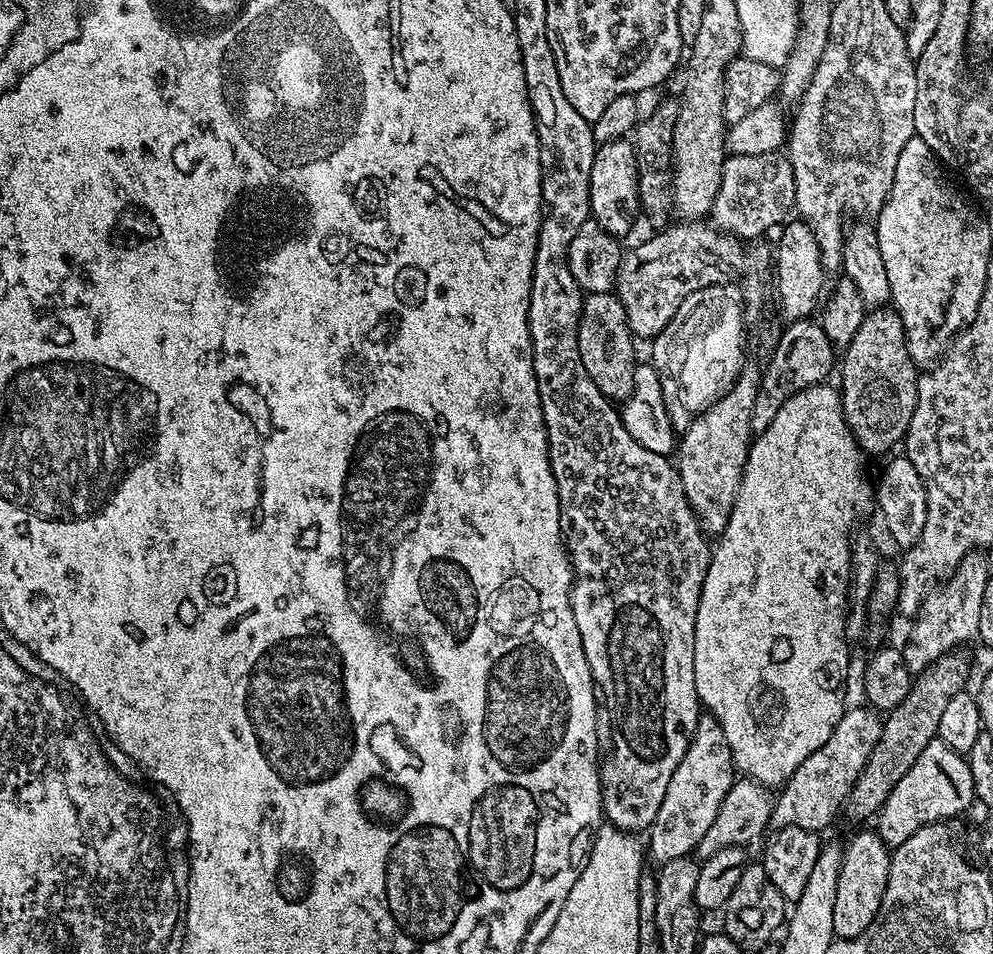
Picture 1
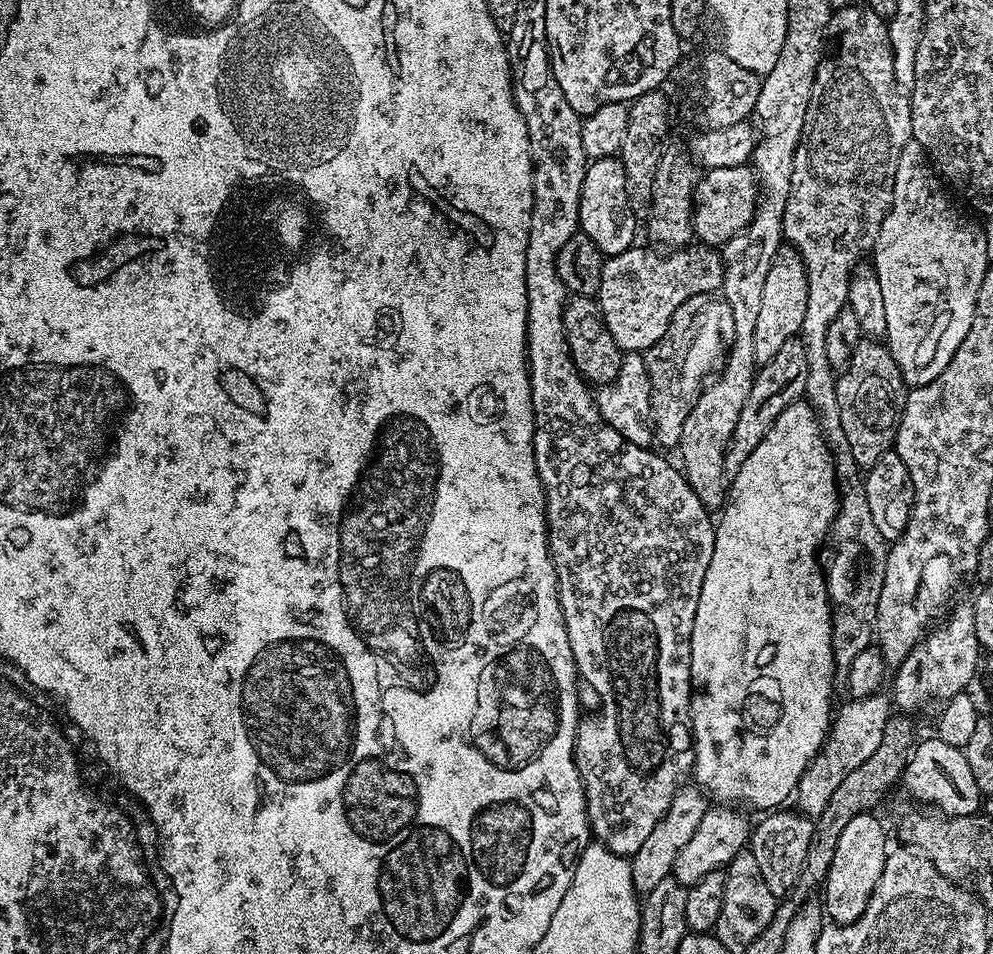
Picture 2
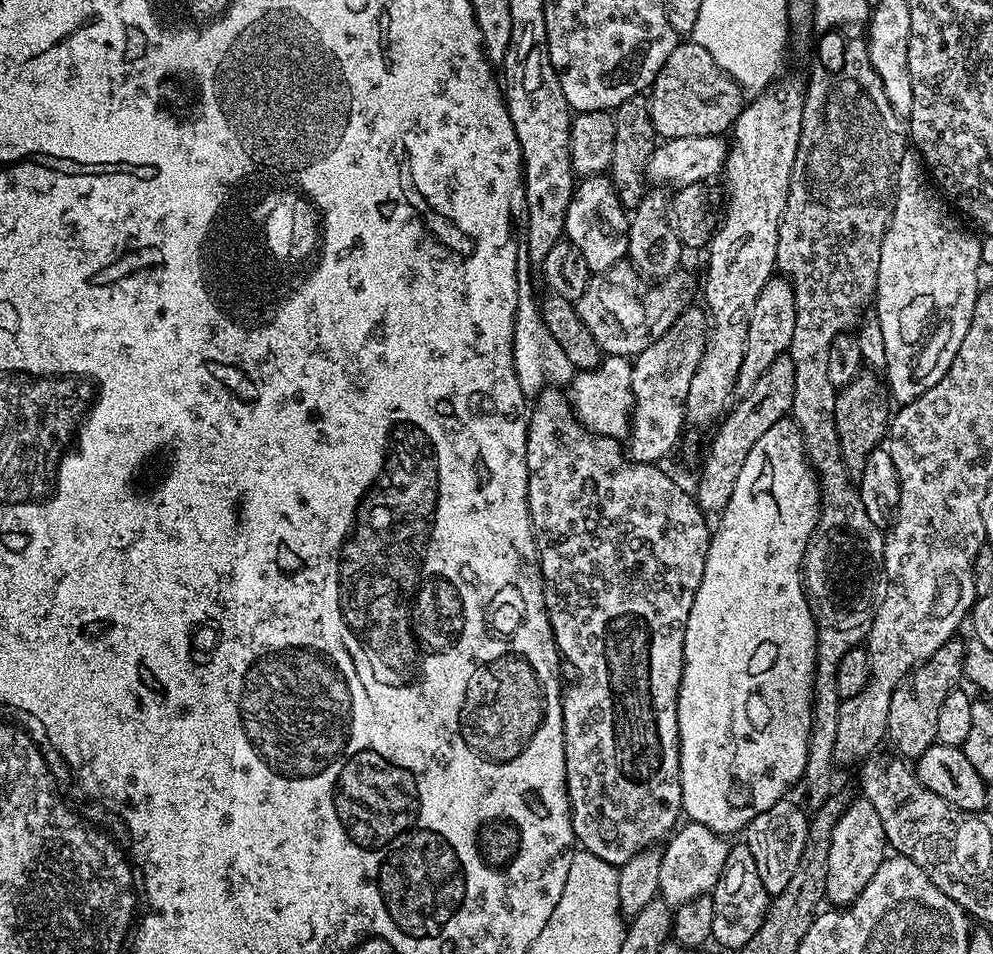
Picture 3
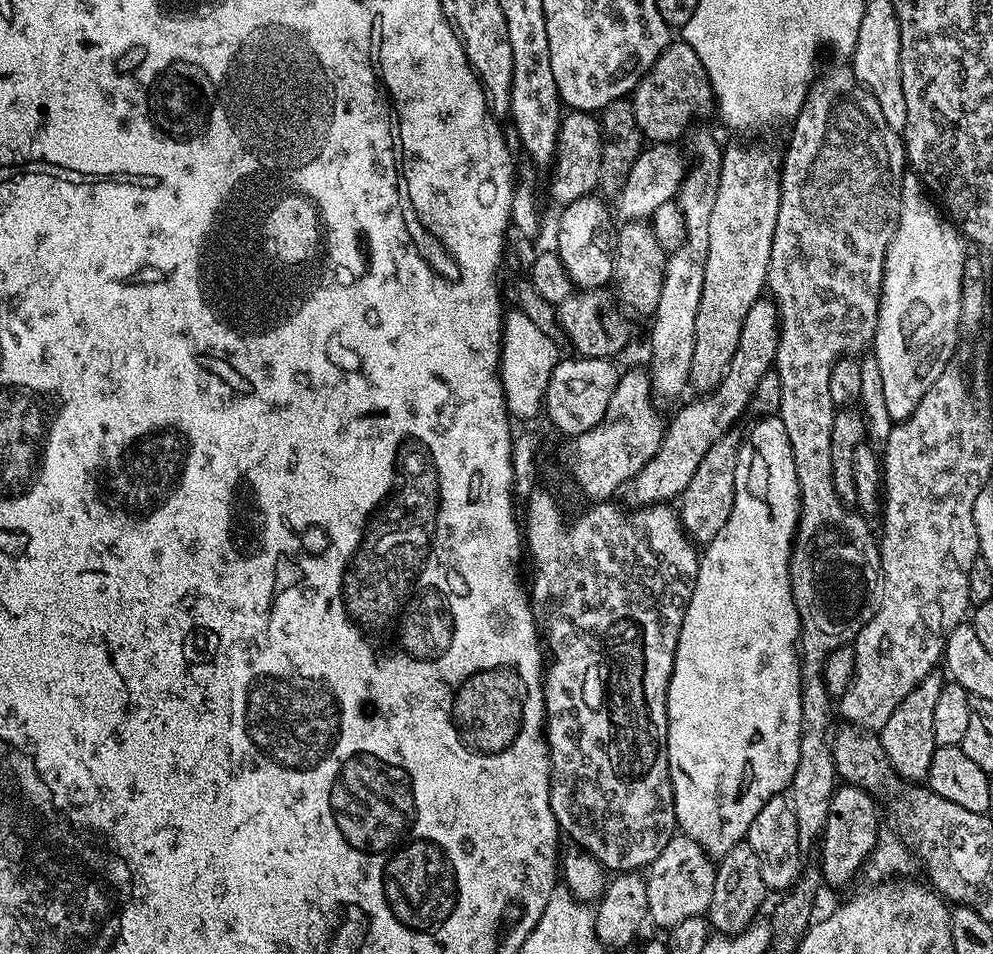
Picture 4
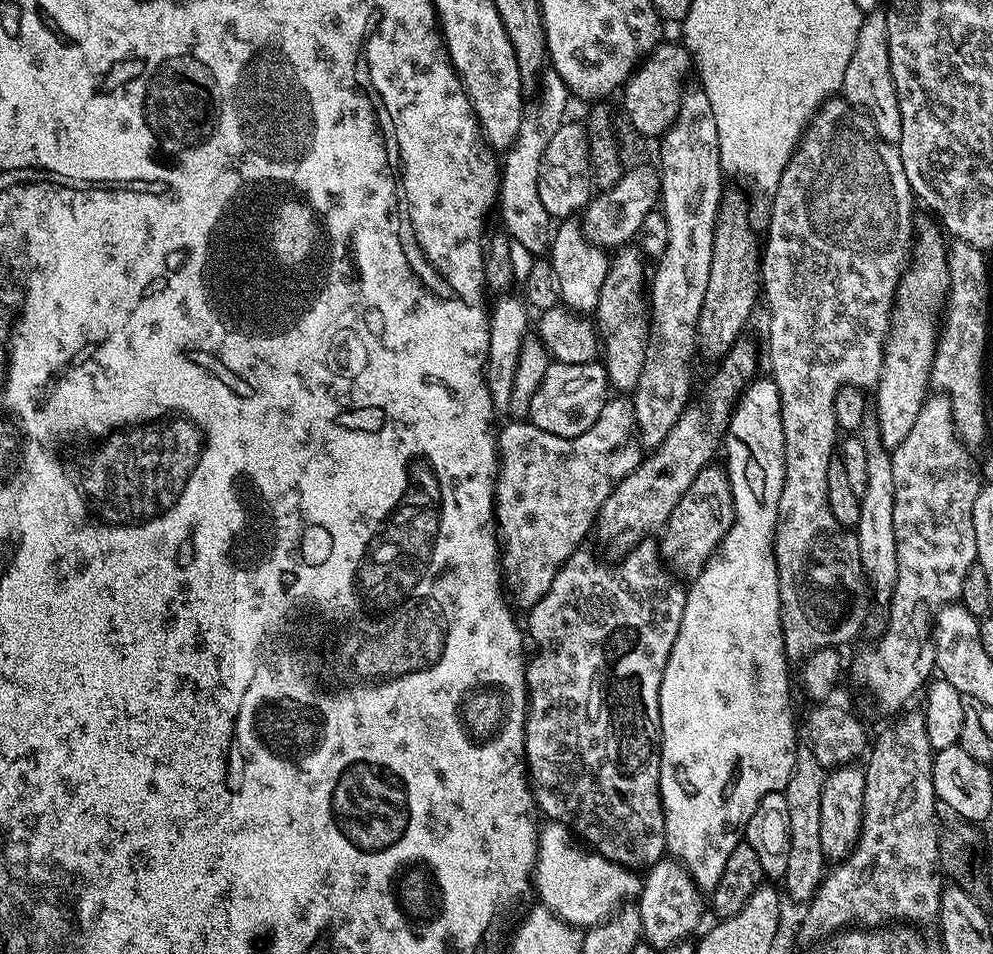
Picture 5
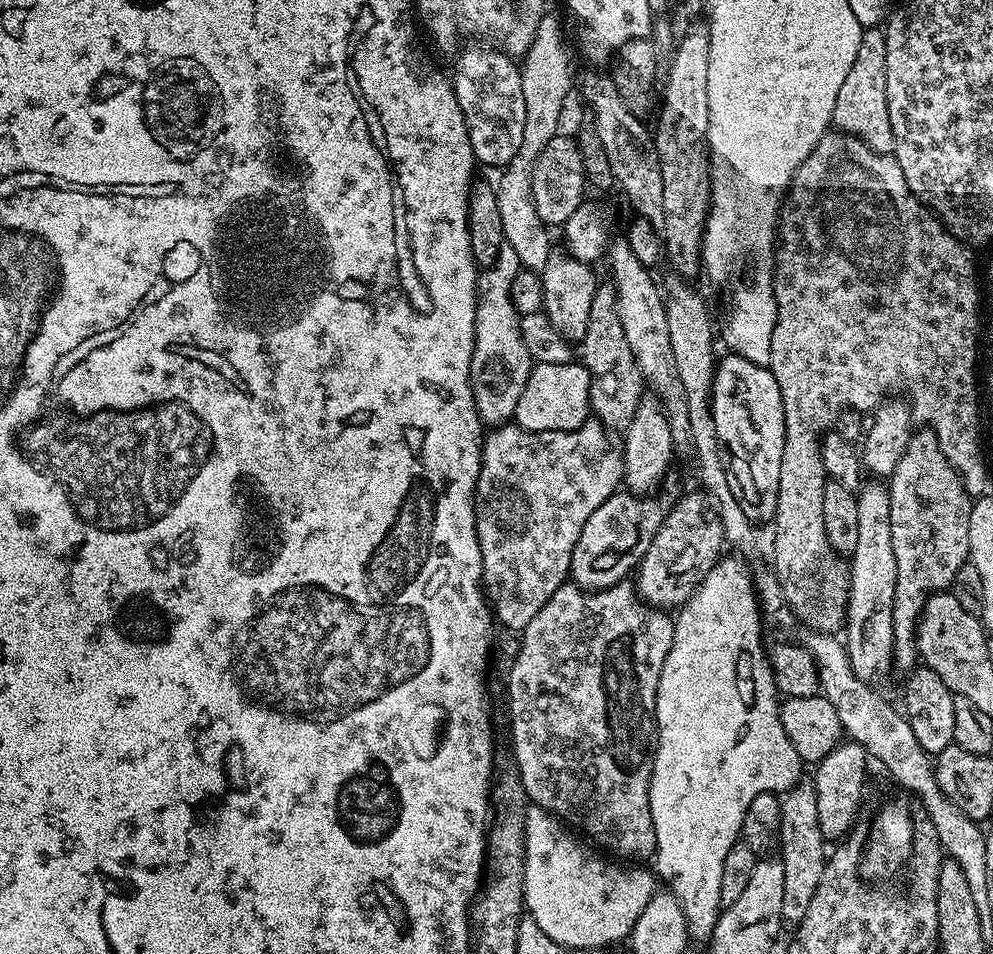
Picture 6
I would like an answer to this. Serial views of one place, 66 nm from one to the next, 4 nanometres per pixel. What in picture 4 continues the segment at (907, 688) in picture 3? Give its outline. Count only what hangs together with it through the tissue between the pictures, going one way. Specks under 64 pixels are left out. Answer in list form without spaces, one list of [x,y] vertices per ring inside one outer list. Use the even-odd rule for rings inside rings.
[[[933,674],[927,676],[922,683],[916,684],[914,690],[910,690],[910,694],[906,694],[906,698],[898,702],[894,714],[890,714],[890,719],[886,721],[886,726],[878,730],[882,750],[901,781],[927,781],[930,762],[938,747],[934,738],[934,705],[946,683],[945,677],[941,676]]]

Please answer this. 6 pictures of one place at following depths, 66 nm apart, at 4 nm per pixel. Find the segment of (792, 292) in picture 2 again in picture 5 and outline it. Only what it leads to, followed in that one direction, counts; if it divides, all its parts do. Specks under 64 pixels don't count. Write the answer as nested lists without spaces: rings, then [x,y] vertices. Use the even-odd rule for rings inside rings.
[[[741,338],[715,365],[716,373],[704,392],[704,408],[689,406],[670,426],[670,434],[659,447],[651,451],[606,498],[594,521],[594,536],[597,536],[612,552],[627,553],[641,540],[651,537],[652,531],[663,529],[668,516],[678,504],[699,472],[713,463],[712,454],[721,447],[722,437],[728,431],[728,417],[740,399],[741,392],[753,383],[756,372],[756,348],[747,338]]]

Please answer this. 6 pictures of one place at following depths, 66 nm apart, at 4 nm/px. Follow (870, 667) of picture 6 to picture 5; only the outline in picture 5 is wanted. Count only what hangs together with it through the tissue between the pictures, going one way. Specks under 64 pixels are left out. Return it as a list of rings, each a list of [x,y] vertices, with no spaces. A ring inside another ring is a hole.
[[[875,415],[864,417],[858,439],[862,442],[866,454],[866,490],[860,495],[860,513],[855,526],[856,548],[871,595],[880,603],[887,605],[892,596],[894,582],[898,574],[898,554],[894,542],[894,474],[892,473],[892,455],[890,449],[880,437],[880,423]]]

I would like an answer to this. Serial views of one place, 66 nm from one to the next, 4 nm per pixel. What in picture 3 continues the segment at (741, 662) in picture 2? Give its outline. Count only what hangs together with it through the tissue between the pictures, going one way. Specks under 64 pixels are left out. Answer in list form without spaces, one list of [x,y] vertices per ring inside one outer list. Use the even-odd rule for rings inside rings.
[[[785,418],[774,423],[754,446],[739,471],[738,482],[730,495],[728,505],[722,511],[721,519],[714,524],[708,542],[706,570],[702,570],[702,582],[698,594],[694,594],[694,606],[690,606],[690,618],[686,618],[684,639],[684,669],[678,690],[678,734],[680,735],[680,785],[682,786],[682,812],[693,824],[701,824],[718,835],[731,837],[731,832],[743,833],[748,823],[762,810],[770,810],[789,795],[795,784],[804,779],[807,762],[807,746],[810,738],[813,706],[813,684],[816,678],[816,620],[808,605],[808,593],[804,586],[802,565],[804,551],[810,534],[820,517],[820,485],[812,471],[808,455],[804,453],[804,433],[795,420]]]

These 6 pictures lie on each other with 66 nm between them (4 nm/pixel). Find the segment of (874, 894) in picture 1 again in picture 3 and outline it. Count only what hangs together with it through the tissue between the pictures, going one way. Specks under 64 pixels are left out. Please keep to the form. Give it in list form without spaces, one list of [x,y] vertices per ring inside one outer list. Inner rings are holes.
[[[854,799],[838,818],[834,834],[830,838],[830,858],[826,858],[826,900],[832,906],[853,904],[866,890],[866,882],[874,878],[878,866],[886,858],[886,841],[882,830],[882,818],[869,800]]]

